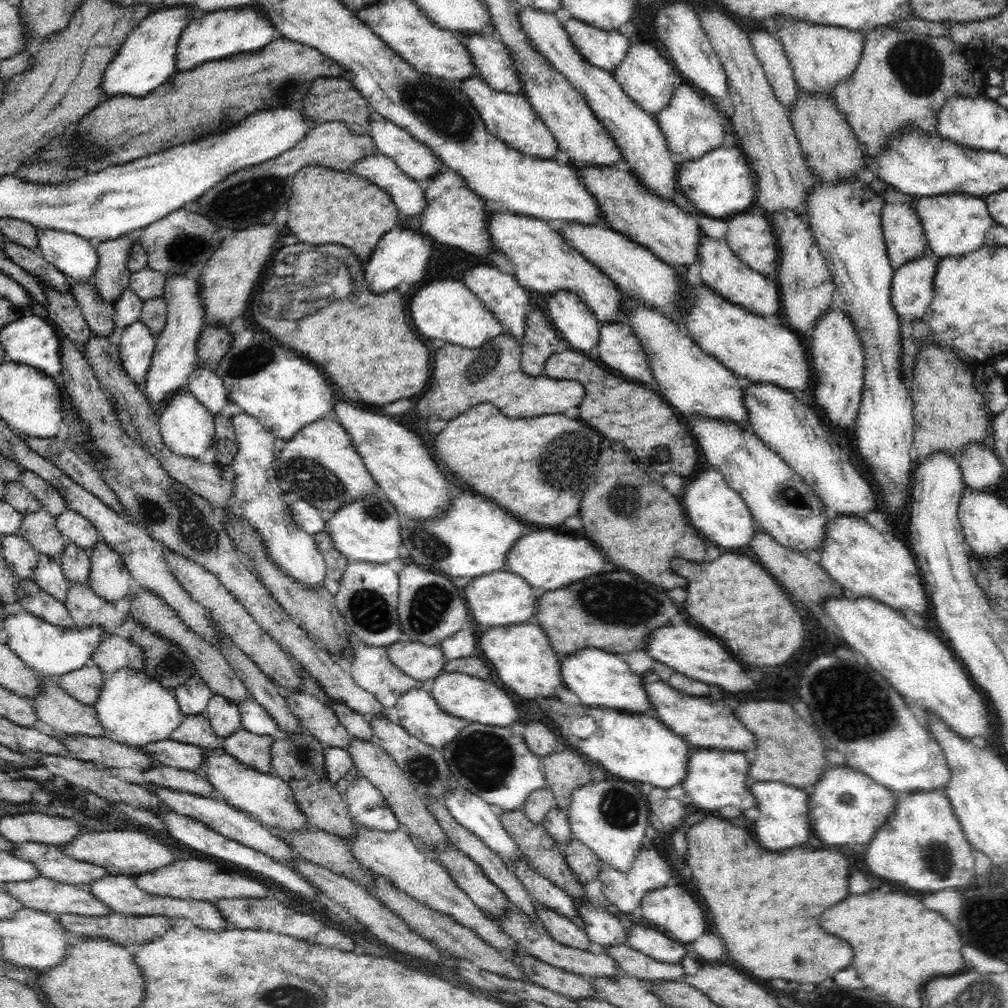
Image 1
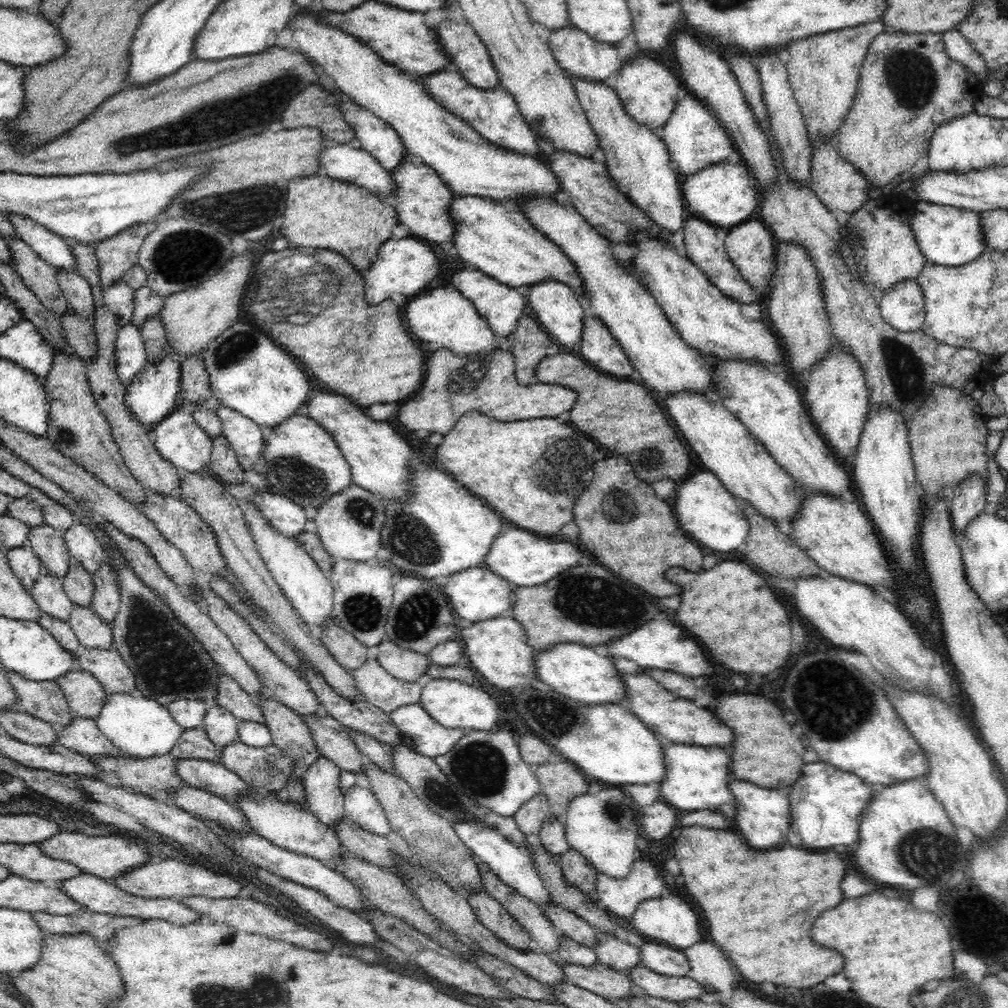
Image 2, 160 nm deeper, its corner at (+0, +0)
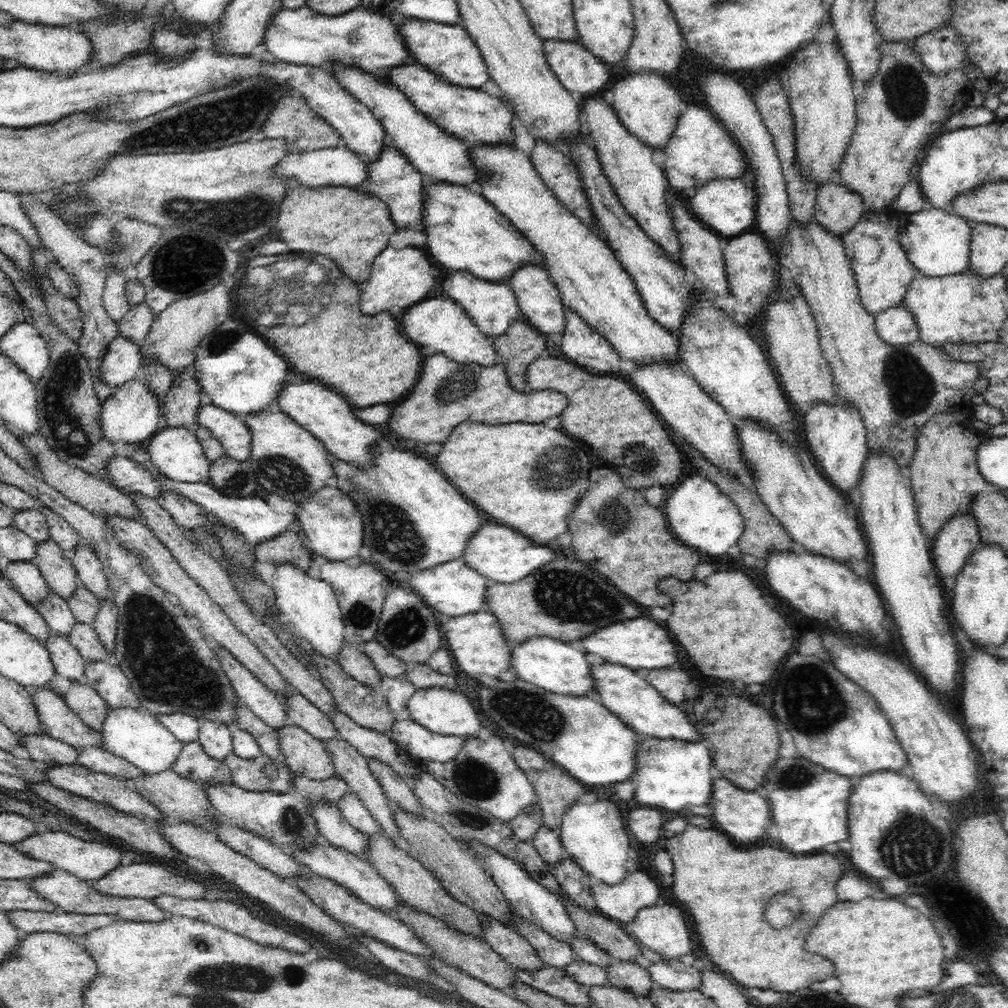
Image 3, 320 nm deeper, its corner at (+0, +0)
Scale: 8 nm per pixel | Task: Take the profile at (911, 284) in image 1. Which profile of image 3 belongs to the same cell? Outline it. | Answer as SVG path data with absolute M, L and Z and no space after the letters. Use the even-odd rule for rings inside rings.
M903 302L875 314L876 333L888 345L902 347L919 342L919 330L911 311Z

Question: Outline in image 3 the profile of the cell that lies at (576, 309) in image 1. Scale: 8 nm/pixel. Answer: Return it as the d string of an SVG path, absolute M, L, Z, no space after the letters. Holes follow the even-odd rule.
M520 266L520 270L516 270L516 274L508 277L506 282L512 286L521 319L528 322L544 336L564 334L564 313L566 313L567 308L563 305L559 287L551 281L546 270L538 266Z

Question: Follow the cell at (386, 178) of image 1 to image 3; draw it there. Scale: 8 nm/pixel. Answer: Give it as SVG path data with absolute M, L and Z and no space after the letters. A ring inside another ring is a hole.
M345 146L300 153L290 152L279 162L275 168L275 174L283 175L283 178L291 175L291 178L294 178L294 184L300 186L346 186L360 189L367 181L368 171L366 159Z

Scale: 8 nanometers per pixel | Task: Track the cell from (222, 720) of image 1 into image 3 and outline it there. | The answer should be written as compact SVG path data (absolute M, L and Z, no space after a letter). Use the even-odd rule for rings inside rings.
M205 720L200 725L198 743L206 755L220 762L233 752L231 729L218 721Z

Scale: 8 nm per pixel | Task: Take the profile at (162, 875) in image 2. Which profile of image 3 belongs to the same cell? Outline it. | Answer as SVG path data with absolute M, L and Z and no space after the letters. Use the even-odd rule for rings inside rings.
M130 864L130 866L119 866L111 870L106 876L93 882L96 890L102 894L120 896L122 898L146 898L153 899L162 895L184 898L188 900L202 899L204 886L202 882L196 882L188 876L178 876L172 870L166 870L158 864Z

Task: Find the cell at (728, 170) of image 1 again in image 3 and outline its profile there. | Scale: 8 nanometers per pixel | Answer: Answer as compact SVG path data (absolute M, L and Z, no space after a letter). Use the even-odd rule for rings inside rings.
M714 178L696 188L690 200L690 208L696 219L716 232L723 240L732 239L754 229L756 222L756 193L747 178Z

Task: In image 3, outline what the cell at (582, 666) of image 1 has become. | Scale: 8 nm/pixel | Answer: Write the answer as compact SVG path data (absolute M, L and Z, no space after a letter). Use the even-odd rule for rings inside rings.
M532 637L511 648L511 667L520 680L562 696L584 698L589 692L596 693L596 680L592 679L591 666L584 653L570 643L555 638Z

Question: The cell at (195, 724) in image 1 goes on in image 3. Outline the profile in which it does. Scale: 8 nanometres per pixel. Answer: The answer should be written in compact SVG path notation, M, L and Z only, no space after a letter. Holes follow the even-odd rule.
M195 742L184 743L180 755L172 764L171 769L194 782L233 782L232 773L224 761L214 760L206 755L202 745Z

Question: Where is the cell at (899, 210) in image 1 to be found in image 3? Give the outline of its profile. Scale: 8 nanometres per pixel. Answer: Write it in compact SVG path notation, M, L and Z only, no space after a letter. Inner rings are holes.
M874 218L862 220L841 238L844 240L844 250L851 263L863 307L875 315L884 308L903 302L903 296L918 271L908 261L907 251L900 243L898 222L894 222L892 218L884 222L878 222Z

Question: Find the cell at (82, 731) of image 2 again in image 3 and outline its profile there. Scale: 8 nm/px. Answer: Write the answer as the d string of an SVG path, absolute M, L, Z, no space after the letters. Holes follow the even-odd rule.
M85 747L78 748L79 757L77 764L85 766L94 772L107 774L118 780L128 780L128 778L140 778L143 772L130 764L123 758L106 751L104 748Z

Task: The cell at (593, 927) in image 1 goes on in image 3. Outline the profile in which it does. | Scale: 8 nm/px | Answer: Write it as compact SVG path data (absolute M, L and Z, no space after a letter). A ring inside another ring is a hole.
M615 960L606 970L607 984L647 998L654 987L649 972L631 960Z

